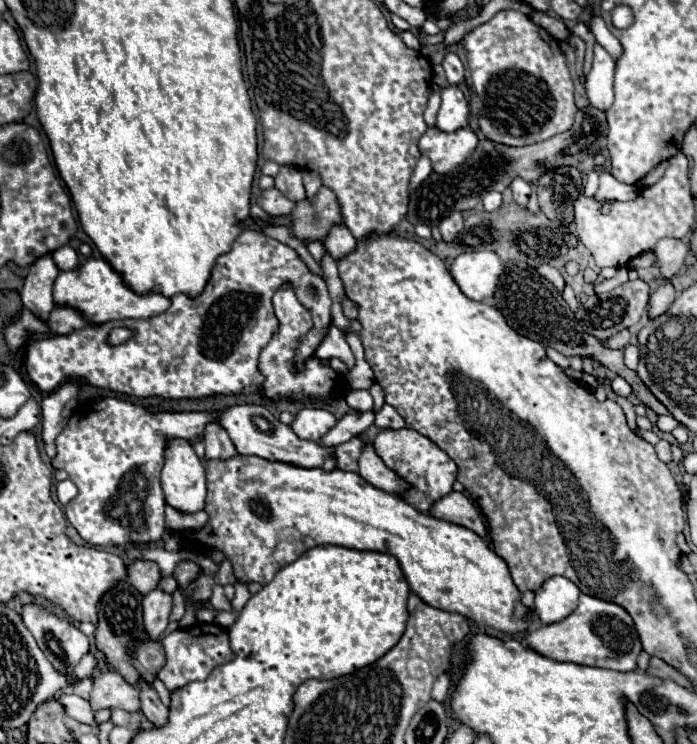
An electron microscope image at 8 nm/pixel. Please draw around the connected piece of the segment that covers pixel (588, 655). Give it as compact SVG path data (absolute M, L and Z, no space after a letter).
M588 594L580 596L578 608L564 620L526 632L526 646L556 662L574 662L580 666L610 668L618 672L636 670L636 658L642 652L630 614L614 602L604 602Z

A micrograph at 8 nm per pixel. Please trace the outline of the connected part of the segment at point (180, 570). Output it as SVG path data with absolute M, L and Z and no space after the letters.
M182 562L176 570L174 570L174 578L178 580L178 586L186 586L188 582L194 580L194 576L200 572L200 568L194 562Z

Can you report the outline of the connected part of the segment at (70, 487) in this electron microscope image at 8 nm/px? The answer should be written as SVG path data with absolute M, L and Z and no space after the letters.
M64 480L64 482L60 482L60 484L56 486L56 496L58 496L58 500L60 500L62 506L70 504L70 502L76 498L76 494L78 494L78 488L76 488L74 482L70 482L70 480Z

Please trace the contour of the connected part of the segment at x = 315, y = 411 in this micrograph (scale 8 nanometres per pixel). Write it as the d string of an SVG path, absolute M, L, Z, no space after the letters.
M302 408L292 422L292 430L302 440L320 440L332 426L336 418L324 408Z

